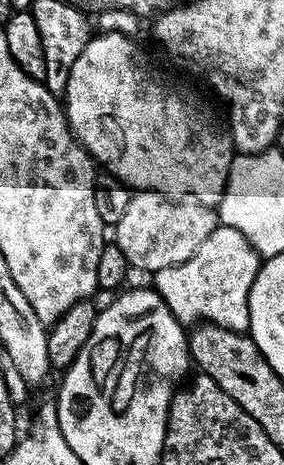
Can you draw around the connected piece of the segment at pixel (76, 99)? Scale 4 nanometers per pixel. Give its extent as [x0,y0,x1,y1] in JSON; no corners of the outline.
[62,32,234,205]

